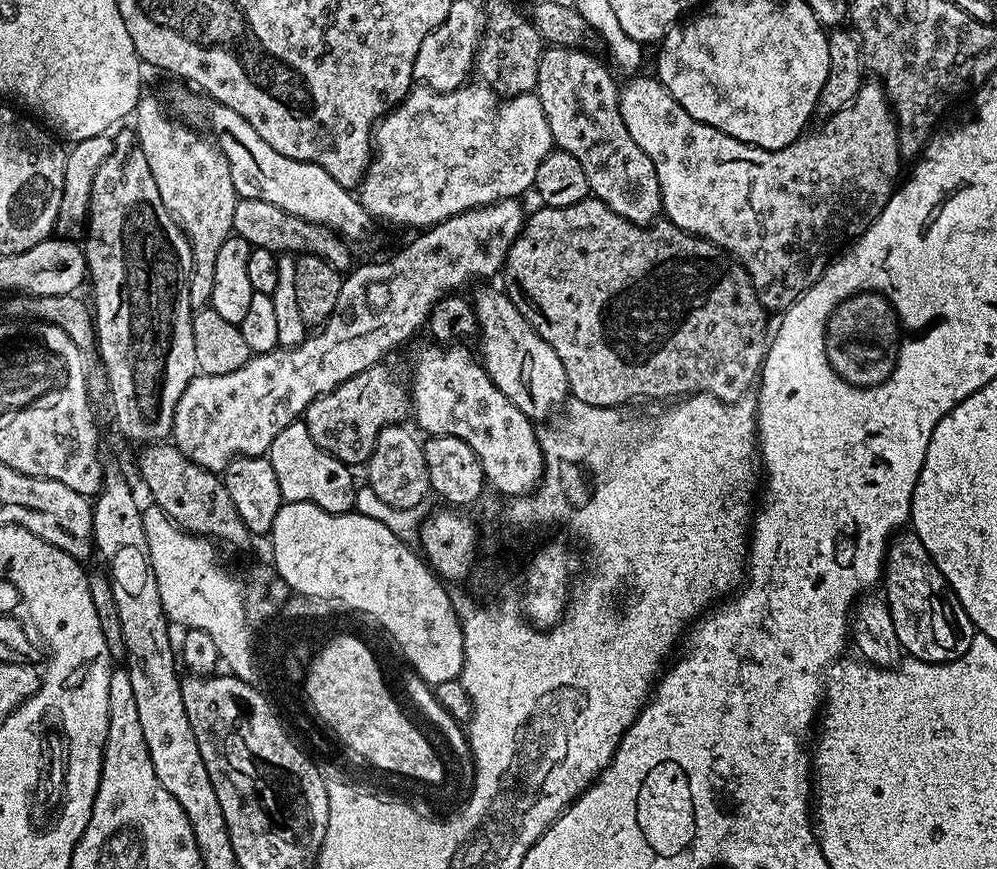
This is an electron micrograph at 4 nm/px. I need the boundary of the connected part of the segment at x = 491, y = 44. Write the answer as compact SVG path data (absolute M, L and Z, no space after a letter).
M496 4L489 12L487 9L486 19L482 24L480 47L476 49L476 59L474 61L475 75L480 75L481 77L477 77L500 98L517 96L523 92L533 91L538 78L538 62L545 47L545 41L541 40L538 30L527 15L520 16L519 10L512 4Z

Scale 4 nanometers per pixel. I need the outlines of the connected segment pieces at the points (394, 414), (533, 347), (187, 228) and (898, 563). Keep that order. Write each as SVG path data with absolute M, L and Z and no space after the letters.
M381 362L354 374L342 386L322 394L305 410L302 417L310 438L318 442L324 452L349 466L363 465L374 450L380 431L389 424L407 421L410 416L410 392L396 381L396 376Z
M484 288L474 297L480 336L479 359L494 386L498 386L498 390L502 390L502 394L522 410L522 414L534 422L547 421L570 396L562 358L558 358L558 354L554 354L554 346L550 346L550 342L541 338L534 326L526 322L507 292L496 288Z
M141 95L134 113L134 135L142 154L146 154L146 166L150 166L150 174L154 174L166 210L170 210L190 242L192 271L188 274L188 289L192 307L198 309L211 301L214 258L218 258L222 242L233 235L234 206L238 197L230 178L230 166L219 146L203 131L173 118L170 112L169 116L158 97Z
M911 530L897 532L889 543L888 555L884 558L882 595L888 602L894 634L898 634L900 647L913 660L931 664L957 660L966 654L966 650L970 650L970 642L978 635L966 610L930 558L926 546L922 546Z

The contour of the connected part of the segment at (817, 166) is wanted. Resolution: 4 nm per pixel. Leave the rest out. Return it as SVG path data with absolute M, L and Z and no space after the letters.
M651 75L648 76L636 76L628 85L620 88L620 113L622 122L626 122L626 130L630 130L630 138L634 138L634 142L638 142L642 154L646 154L650 158L650 162L654 162L654 174L658 174L658 186L664 203L663 215L671 224L686 230L691 236L700 236L703 240L718 245L736 263L743 266L750 274L752 285L756 287L756 293L760 296L760 301L764 304L765 309L786 309L810 286L814 286L814 282L818 282L818 278L833 259L834 253L841 247L839 244L843 240L848 242L861 236L876 221L878 214L882 214L886 202L890 202L892 193L898 187L898 181L902 176L902 171L900 172L902 157L900 139L896 129L896 113L893 112L892 105L888 103L888 93L885 92L884 85L879 82L861 84L855 100L842 110L838 110L838 114L827 117L821 123L824 125L817 132L805 131L804 135L792 143L789 148L766 150L756 148L746 142L738 142L738 138L730 138L730 134L690 118L690 114L686 114L686 110L682 110L682 106L678 106L676 99L660 85L659 80Z

